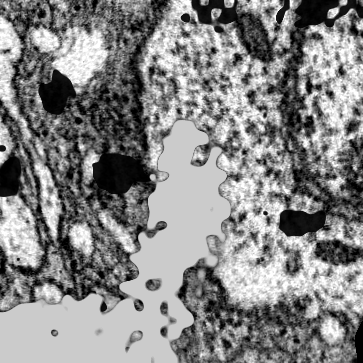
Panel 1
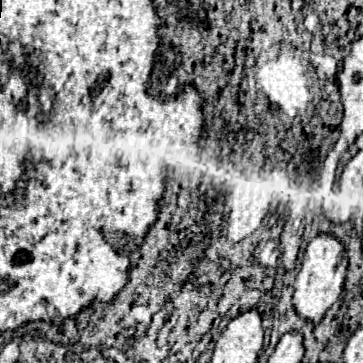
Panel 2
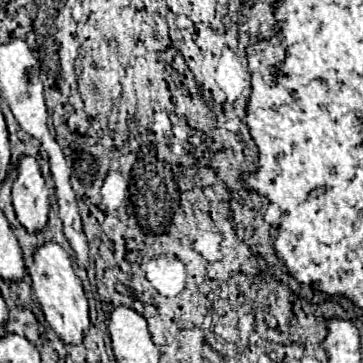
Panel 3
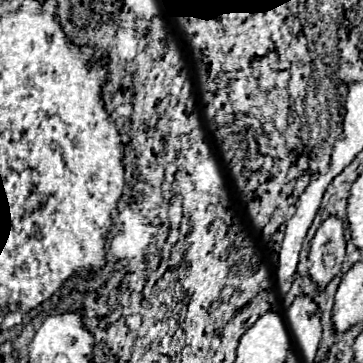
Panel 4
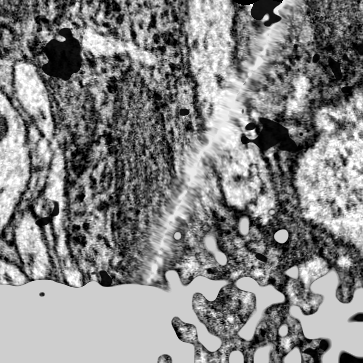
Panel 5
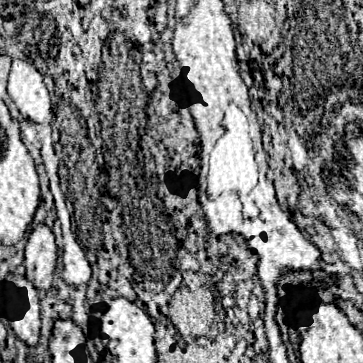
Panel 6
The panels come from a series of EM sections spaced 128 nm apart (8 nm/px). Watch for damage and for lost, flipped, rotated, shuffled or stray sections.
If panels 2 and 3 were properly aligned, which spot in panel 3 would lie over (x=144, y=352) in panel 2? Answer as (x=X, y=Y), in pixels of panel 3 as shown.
(x=231, y=342)

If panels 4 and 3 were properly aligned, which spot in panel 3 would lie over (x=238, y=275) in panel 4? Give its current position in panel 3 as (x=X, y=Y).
(x=160, y=260)

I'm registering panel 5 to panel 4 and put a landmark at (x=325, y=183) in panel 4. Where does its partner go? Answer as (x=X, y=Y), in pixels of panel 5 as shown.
(x=54, y=151)

